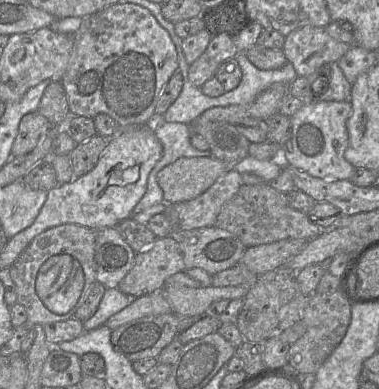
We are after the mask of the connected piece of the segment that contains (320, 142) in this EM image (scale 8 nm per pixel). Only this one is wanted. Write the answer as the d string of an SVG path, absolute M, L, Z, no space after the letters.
M312 101L290 117L290 129L281 144L286 164L309 175L325 180L350 180L355 168L345 159L349 146L347 121L352 114L352 104L347 101Z

